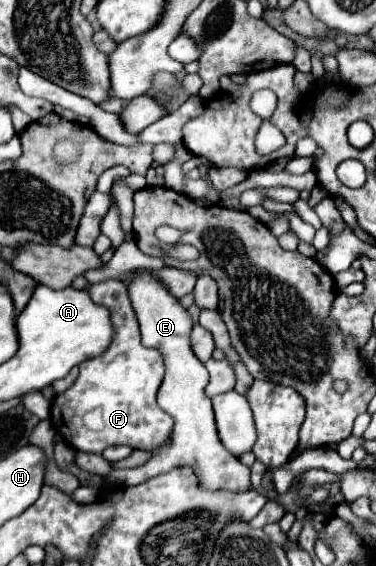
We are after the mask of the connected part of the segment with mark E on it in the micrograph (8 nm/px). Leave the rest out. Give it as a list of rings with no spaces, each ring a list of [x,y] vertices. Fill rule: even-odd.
[[[147,271],[135,273],[129,281],[129,299],[137,313],[137,321],[141,325],[141,339],[145,347],[155,347],[161,351],[165,359],[165,379],[157,391],[159,407],[175,419],[175,427],[171,433],[171,443],[145,465],[133,469],[113,469],[107,475],[109,483],[121,481],[125,485],[137,485],[147,481],[151,475],[159,475],[169,471],[171,467],[191,465],[199,471],[199,479],[207,489],[227,489],[227,491],[247,491],[249,489],[249,467],[245,467],[239,459],[235,459],[227,449],[221,447],[215,419],[211,409],[211,399],[205,397],[203,389],[209,383],[209,373],[203,363],[193,355],[189,333],[191,333],[191,317],[181,307],[179,299],[175,299],[159,279],[149,275]]]

